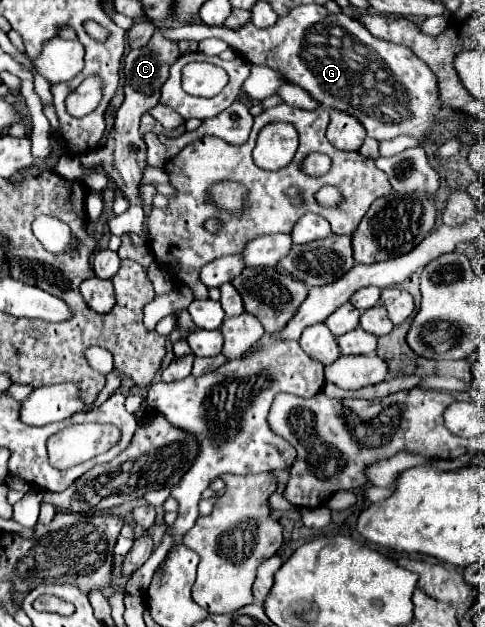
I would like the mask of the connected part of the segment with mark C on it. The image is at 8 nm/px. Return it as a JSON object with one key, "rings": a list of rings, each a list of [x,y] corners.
{"rings":[[[155,31],[155,35],[151,37],[151,41],[145,47],[129,51],[129,55],[125,57],[125,65],[123,65],[125,99],[123,99],[121,107],[115,113],[115,123],[113,123],[113,129],[107,135],[107,143],[105,143],[105,147],[101,151],[89,151],[89,153],[85,153],[81,157],[83,165],[103,167],[113,177],[117,187],[125,193],[125,197],[131,203],[139,203],[137,189],[139,189],[141,173],[147,167],[147,161],[145,161],[145,149],[147,147],[145,147],[145,143],[141,141],[141,135],[139,135],[139,121],[141,121],[143,113],[147,113],[149,109],[153,109],[159,103],[161,87],[169,77],[169,67],[173,65],[173,61],[179,55],[181,53],[179,53],[177,43],[171,43],[169,39],[165,39],[157,31]]]}

